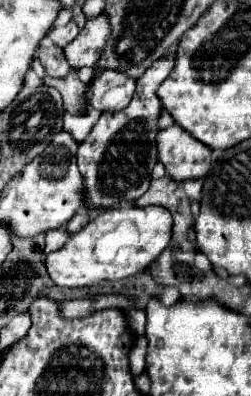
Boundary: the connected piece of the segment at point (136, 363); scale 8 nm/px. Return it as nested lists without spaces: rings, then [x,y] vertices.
[[[139,337],[133,351],[131,351],[131,355],[129,355],[133,375],[139,375],[145,369],[145,355],[147,355],[147,339]]]

